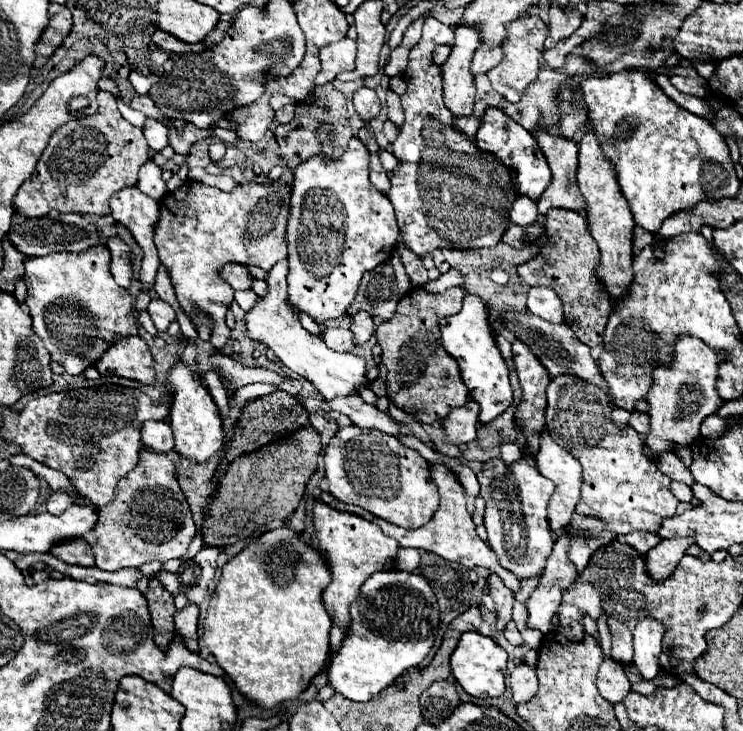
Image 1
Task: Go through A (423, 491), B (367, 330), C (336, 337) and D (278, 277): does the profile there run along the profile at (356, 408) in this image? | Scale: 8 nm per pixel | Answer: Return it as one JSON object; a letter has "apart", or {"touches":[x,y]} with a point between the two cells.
{"A":{"touches":[373,428]},"B":"apart","C":"apart","D":{"touches":[341,395]}}

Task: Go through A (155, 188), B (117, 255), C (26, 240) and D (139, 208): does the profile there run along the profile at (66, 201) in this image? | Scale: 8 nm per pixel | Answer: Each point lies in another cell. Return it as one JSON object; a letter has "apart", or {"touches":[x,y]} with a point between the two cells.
{"A":{"touches":[138,172]},"B":"apart","C":{"touches":[31,217]},"D":{"touches":[114,193]}}

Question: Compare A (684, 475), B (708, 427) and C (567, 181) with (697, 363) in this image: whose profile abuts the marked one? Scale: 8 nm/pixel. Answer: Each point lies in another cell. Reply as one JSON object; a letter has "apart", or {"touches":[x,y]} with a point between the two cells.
{"A":{"touches":[664,453]},"B":{"touches":[703,422]},"C":"apart"}

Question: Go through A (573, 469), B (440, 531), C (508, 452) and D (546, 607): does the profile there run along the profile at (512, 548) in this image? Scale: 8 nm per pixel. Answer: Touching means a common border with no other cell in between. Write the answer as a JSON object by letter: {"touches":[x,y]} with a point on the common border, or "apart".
{"A":{"touches":[550,495]},"B":{"touches":[500,565]},"C":{"touches":[511,464]},"D":{"touches":[549,556]}}

